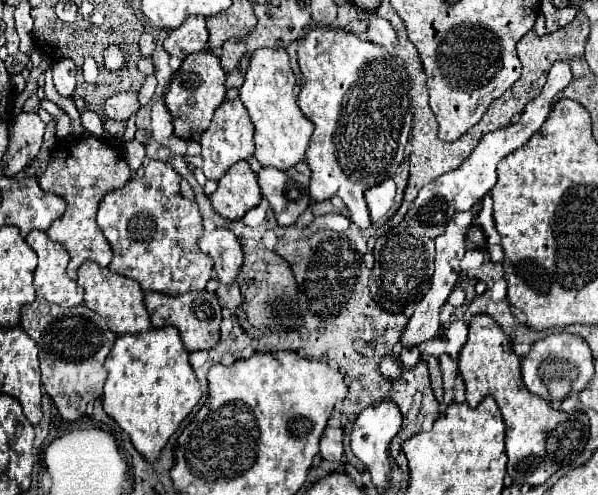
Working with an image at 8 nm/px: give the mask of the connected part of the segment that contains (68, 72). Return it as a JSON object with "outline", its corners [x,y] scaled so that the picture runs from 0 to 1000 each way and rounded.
{"outline":[[[102,117],[89,125],[89,170],[99,194],[119,194],[125,182],[125,125],[119,117]]]}

